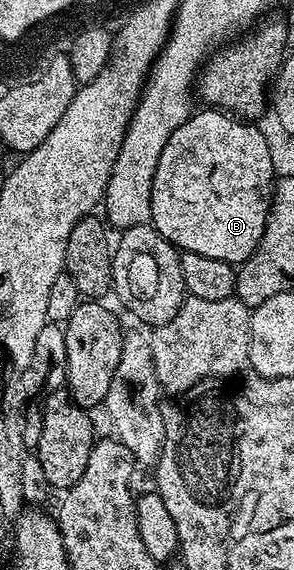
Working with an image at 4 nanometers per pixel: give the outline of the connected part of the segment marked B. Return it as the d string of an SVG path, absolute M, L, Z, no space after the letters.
M220 109L194 110L171 137L167 137L167 145L163 145L163 153L159 153L159 165L155 165L155 177L151 181L151 213L149 222L161 234L167 242L172 243L178 251L190 251L191 253L203 253L203 257L215 257L215 261L227 261L234 265L240 265L251 257L251 253L259 245L259 241L265 232L269 205L273 194L275 174L271 163L271 155L268 153L267 141L257 125L244 119L234 117L230 112Z

